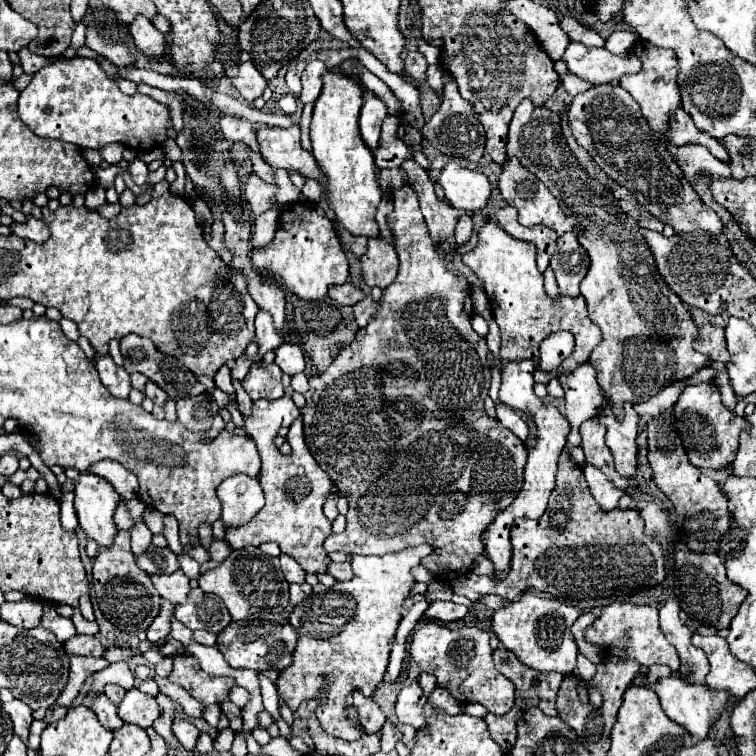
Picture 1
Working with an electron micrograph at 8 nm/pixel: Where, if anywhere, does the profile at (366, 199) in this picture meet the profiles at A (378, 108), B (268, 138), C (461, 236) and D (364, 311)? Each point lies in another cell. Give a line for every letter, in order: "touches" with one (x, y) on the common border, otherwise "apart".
A: touches (359, 127)
B: touches (320, 169)
C: apart
D: apart

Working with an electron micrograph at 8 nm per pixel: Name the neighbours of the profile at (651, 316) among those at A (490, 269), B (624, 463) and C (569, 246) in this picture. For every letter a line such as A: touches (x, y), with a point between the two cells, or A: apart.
A: touches (594, 323)
B: touches (628, 403)
C: touches (587, 256)

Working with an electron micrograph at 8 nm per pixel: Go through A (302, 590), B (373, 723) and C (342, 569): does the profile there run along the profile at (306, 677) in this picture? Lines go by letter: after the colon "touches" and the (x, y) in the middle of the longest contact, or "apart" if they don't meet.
A: touches (304, 598)
B: touches (360, 693)
C: touches (352, 573)

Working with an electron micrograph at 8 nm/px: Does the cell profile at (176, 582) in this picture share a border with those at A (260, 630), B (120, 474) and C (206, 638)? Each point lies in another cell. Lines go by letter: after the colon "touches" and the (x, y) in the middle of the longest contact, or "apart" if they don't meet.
A: apart
B: apart
C: apart

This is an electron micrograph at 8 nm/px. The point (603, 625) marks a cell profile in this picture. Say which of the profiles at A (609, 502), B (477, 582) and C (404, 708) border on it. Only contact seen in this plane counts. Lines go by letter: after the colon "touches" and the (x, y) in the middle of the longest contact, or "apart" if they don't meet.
A: apart
B: touches (616, 601)
C: apart

